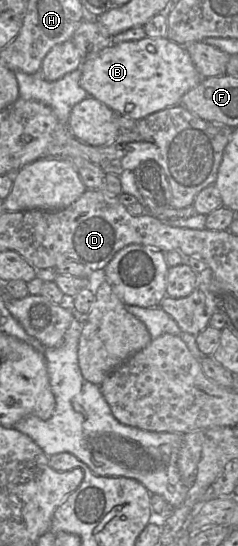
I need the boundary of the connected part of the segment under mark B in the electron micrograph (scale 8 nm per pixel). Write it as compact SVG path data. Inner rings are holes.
M145 37L111 44L80 66L80 87L116 115L139 121L178 105L182 96L203 79L185 47L167 38Z

